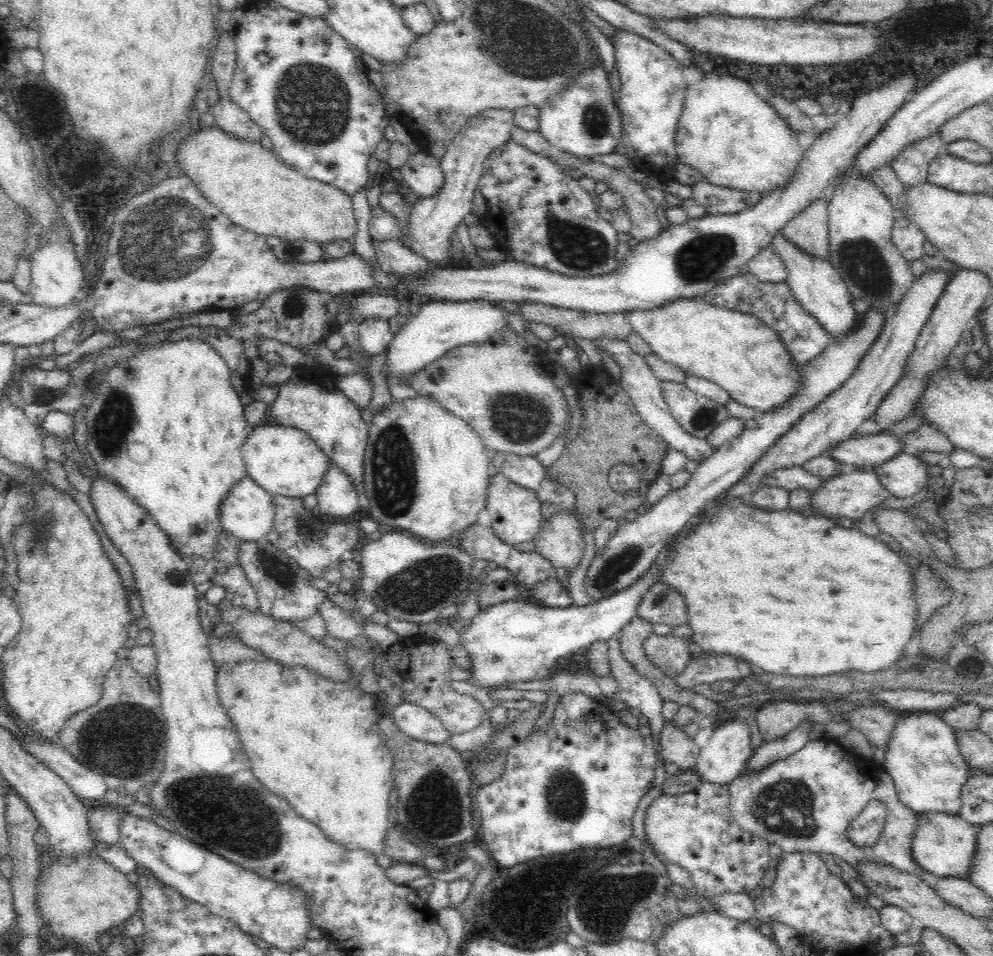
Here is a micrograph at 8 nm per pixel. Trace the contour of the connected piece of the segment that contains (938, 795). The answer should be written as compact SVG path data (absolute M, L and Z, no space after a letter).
M902 711L885 750L884 769L893 779L900 803L918 814L959 814L961 790L971 777L969 765L959 752L955 732L937 714Z

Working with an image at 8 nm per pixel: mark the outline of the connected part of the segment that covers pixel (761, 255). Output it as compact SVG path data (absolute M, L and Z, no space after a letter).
M770 248L761 249L747 263L748 273L754 274L761 282L788 282L788 273L779 255Z

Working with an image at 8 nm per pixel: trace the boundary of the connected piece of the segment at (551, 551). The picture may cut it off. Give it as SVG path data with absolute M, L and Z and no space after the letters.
M554 510L554 515L544 520L534 538L535 550L553 564L555 569L565 568L570 574L584 554L583 524L575 514Z

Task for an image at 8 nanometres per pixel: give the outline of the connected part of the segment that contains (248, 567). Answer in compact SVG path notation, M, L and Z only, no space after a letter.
M262 537L260 540L254 542L245 542L244 540L236 540L238 544L238 556L240 565L246 573L246 577L250 581L250 584L254 587L257 594L257 601L259 602L259 610L277 621L284 622L296 622L296 620L304 620L305 618L310 618L313 614L319 611L319 606L322 604L323 600L326 598L327 592L318 590L314 587L308 577L306 577L307 572L294 562L283 550L275 544L268 541L267 537Z

